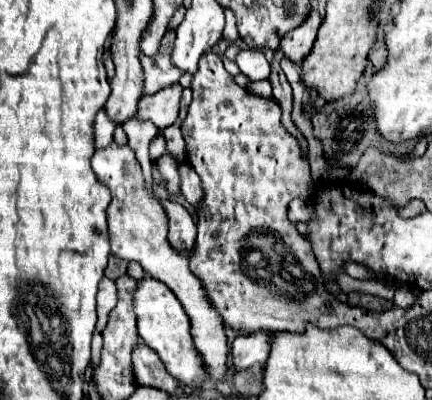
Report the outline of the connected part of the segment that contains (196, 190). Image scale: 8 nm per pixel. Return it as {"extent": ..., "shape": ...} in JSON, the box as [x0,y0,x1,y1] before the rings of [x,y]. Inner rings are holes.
{"extent":[177,162,203,206],"shape":[[[177,162],[177,166],[179,166],[179,176],[181,176],[181,192],[187,198],[187,202],[191,202],[195,206],[203,196],[201,180],[189,162]]]}

